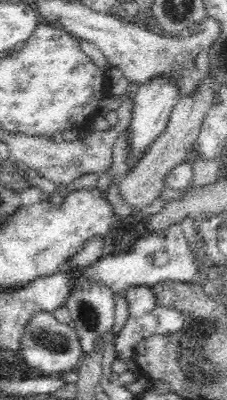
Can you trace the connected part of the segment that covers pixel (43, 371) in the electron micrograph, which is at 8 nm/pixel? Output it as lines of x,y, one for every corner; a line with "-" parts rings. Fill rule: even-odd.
40,311
32,315
28,322
21,332
19,352
24,356
24,361
31,371
42,376
56,376
58,373
77,369
84,351
74,328
58,321
50,311

